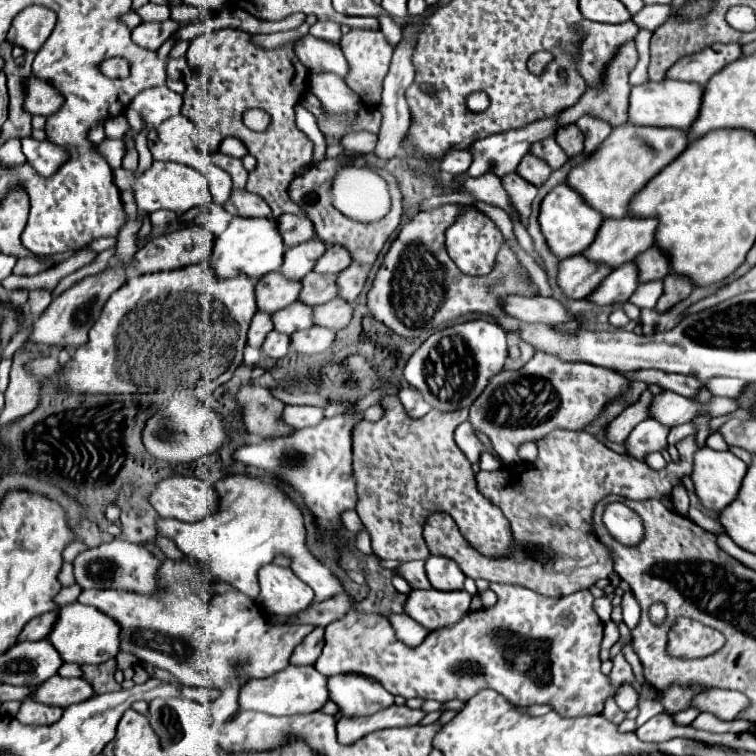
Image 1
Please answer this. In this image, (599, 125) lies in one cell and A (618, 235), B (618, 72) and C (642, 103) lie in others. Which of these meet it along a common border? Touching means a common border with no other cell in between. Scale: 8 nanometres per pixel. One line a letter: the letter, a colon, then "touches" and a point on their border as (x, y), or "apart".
A: apart
B: touches (596, 116)
C: apart

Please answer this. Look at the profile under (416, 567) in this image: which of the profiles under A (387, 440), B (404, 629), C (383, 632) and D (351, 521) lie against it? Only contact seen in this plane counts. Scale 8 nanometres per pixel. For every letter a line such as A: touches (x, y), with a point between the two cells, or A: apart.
A: touches (413, 560)
B: apart
C: apart
D: apart

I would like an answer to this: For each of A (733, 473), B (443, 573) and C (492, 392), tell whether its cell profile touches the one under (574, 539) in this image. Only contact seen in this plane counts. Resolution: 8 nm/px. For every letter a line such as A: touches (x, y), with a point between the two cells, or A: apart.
A: touches (693, 460)
B: touches (450, 560)
C: touches (561, 428)

